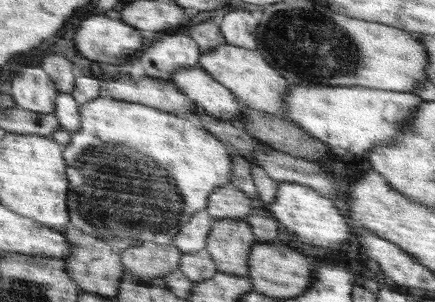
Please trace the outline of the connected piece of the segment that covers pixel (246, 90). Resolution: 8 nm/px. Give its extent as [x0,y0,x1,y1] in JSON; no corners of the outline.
[198,43,291,115]

